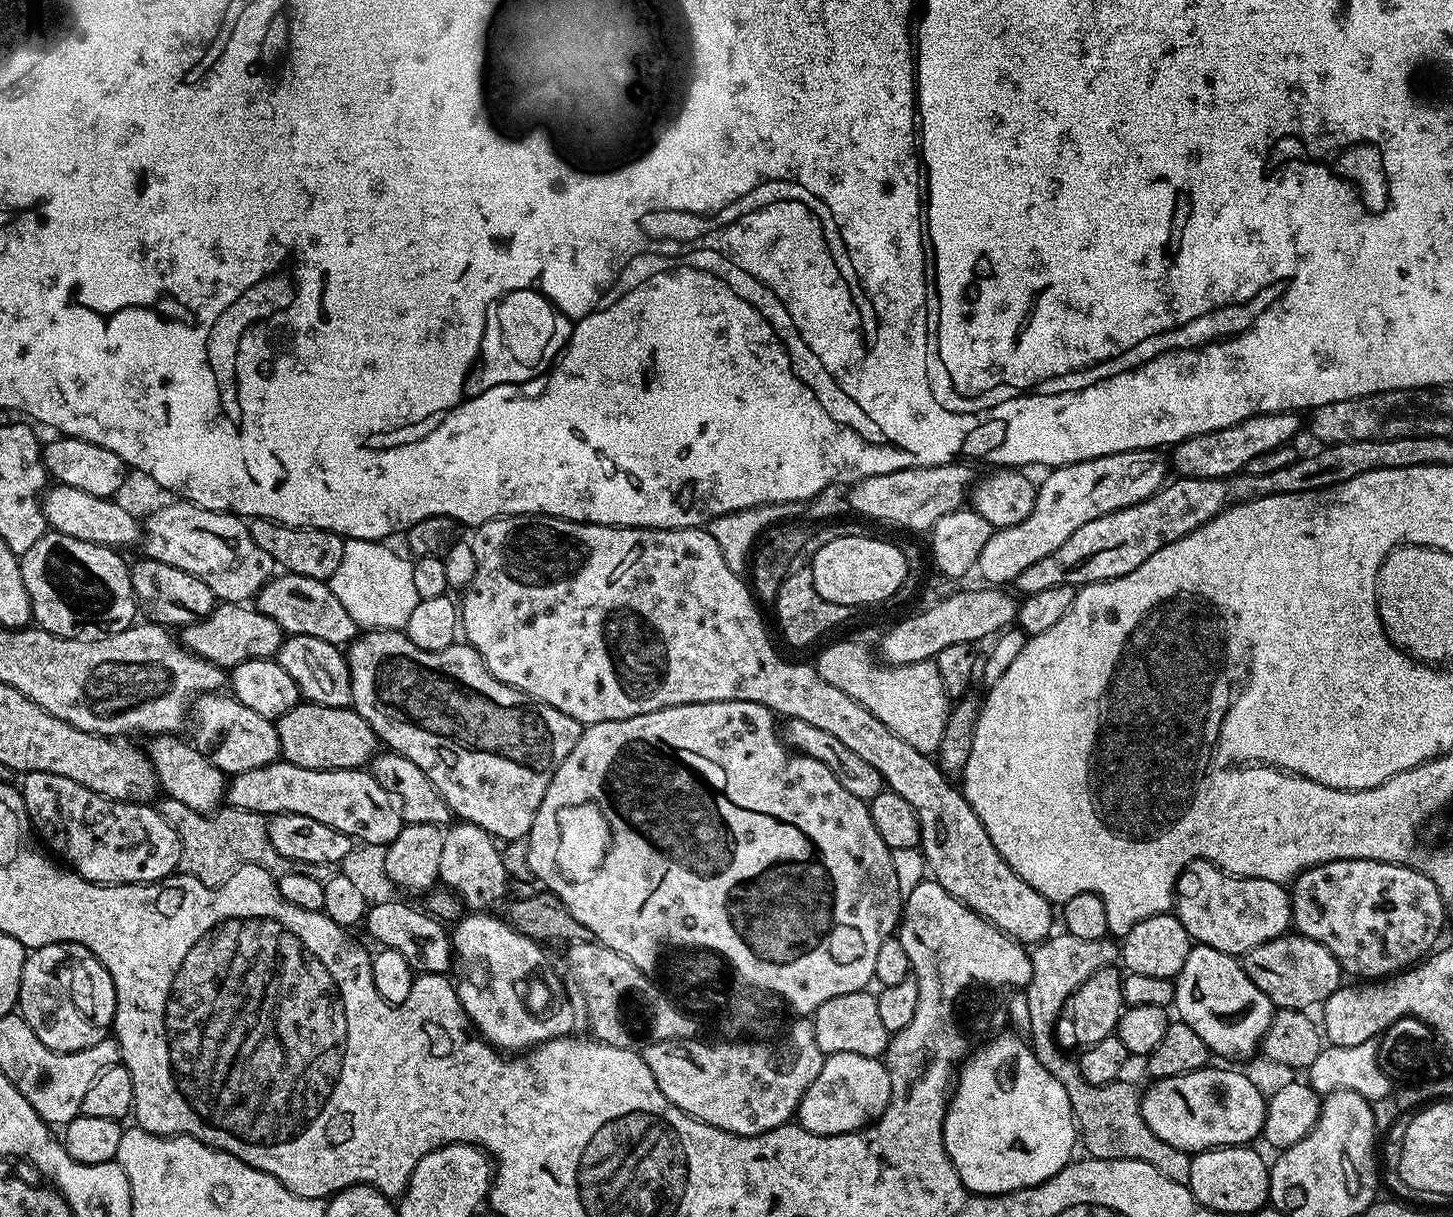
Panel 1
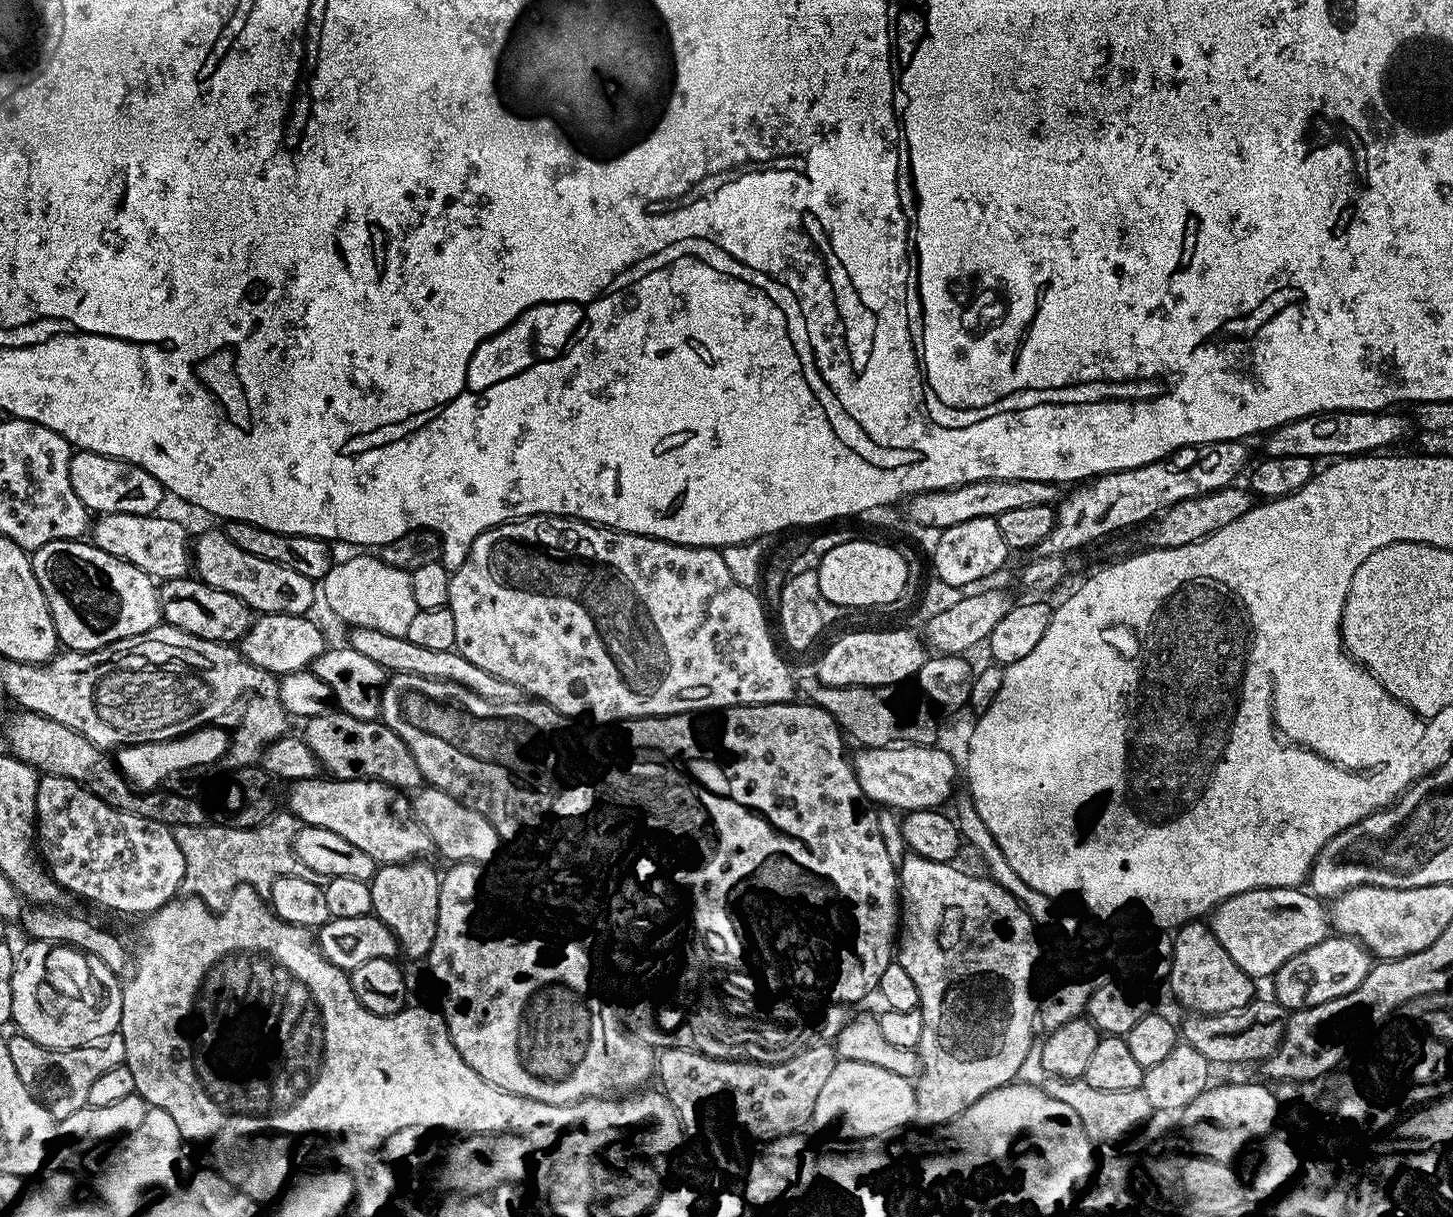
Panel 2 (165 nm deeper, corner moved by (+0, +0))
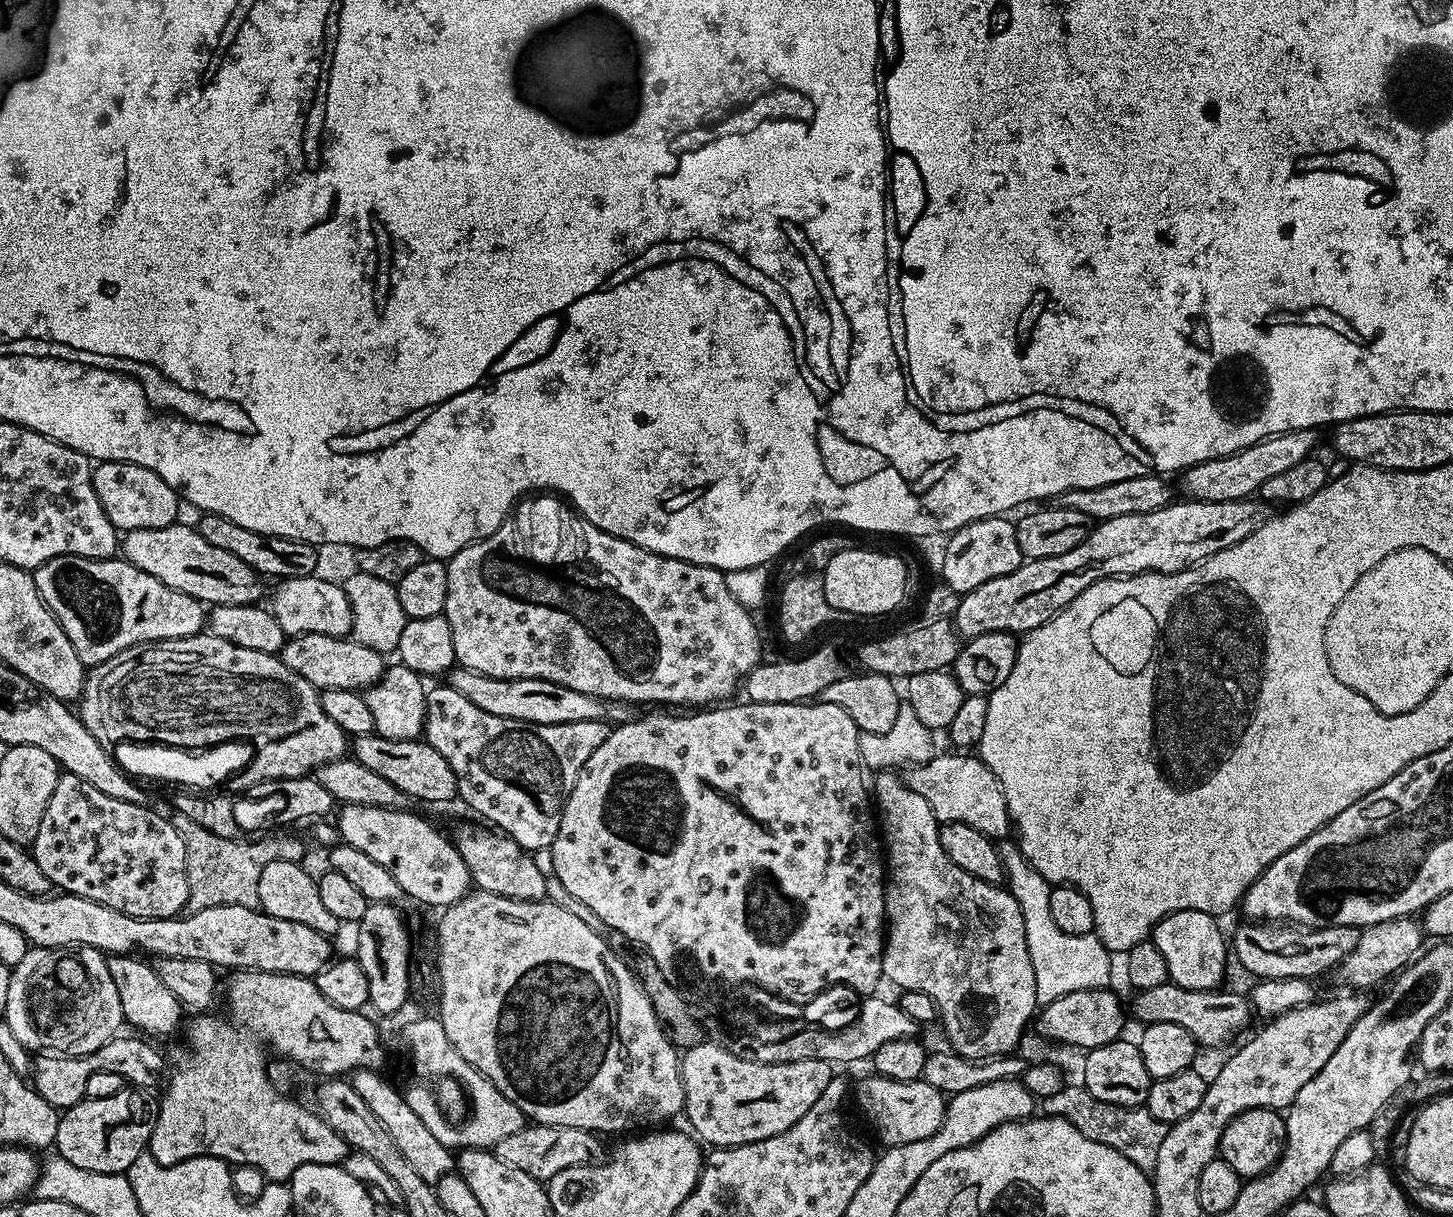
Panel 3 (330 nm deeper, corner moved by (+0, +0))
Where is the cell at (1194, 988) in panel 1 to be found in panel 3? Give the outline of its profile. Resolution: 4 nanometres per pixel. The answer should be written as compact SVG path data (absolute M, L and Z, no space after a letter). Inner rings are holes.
M1178 910L1162 918L1152 928L1152 944L1162 950L1166 958L1168 979L1186 990L1216 990L1224 980L1224 971L1230 964L1230 944L1224 940L1217 917L1202 914L1202 910Z

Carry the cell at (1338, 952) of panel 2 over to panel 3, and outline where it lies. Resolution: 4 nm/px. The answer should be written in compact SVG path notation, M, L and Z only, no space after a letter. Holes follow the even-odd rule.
M1412 916L1390 918L1386 922L1378 922L1363 929L1358 946L1346 954L1346 958L1338 965L1338 973L1349 984L1352 990L1368 990L1375 984L1383 985L1391 981L1398 972L1403 972L1417 956L1421 955L1420 943L1426 940L1426 933L1419 919Z

